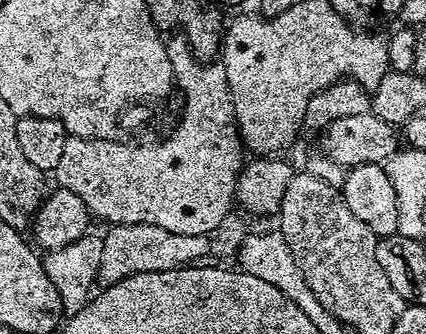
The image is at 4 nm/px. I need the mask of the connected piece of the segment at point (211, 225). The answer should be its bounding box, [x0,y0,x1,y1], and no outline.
[56,38,244,236]

